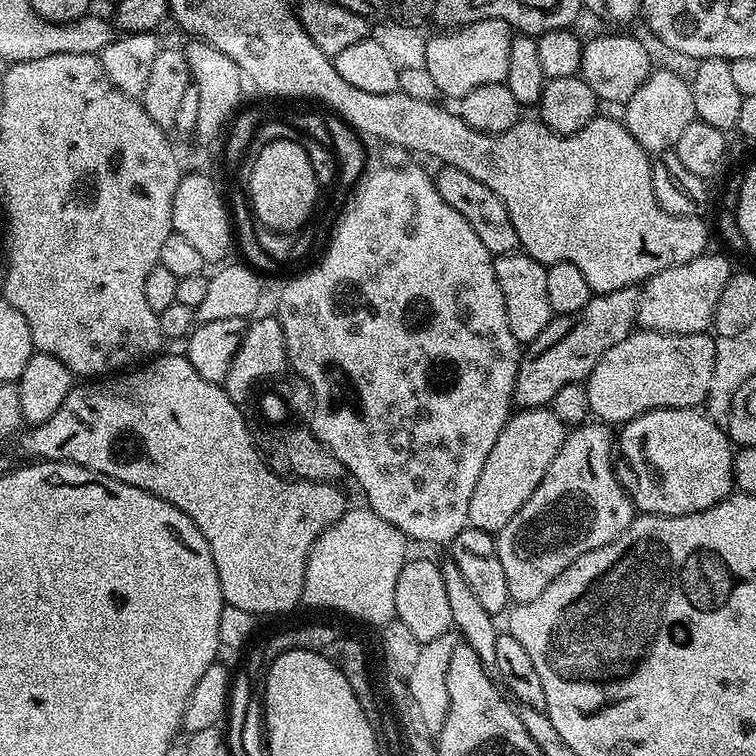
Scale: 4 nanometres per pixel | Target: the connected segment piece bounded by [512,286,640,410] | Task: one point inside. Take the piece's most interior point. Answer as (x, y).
(566, 352)

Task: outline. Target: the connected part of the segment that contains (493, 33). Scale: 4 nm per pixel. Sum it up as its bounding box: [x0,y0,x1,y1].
[424,20,514,98]

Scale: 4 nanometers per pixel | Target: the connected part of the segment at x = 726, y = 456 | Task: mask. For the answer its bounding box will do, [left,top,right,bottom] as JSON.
[618,408,734,516]

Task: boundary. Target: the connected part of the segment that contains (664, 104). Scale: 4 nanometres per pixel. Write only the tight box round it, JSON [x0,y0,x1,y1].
[622,67,696,154]

